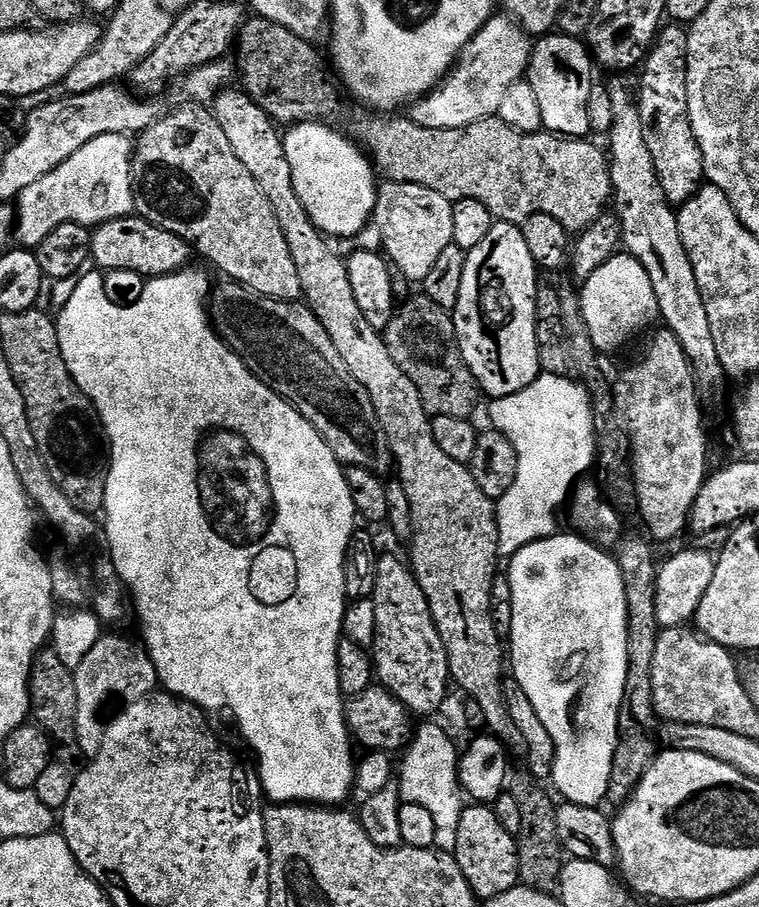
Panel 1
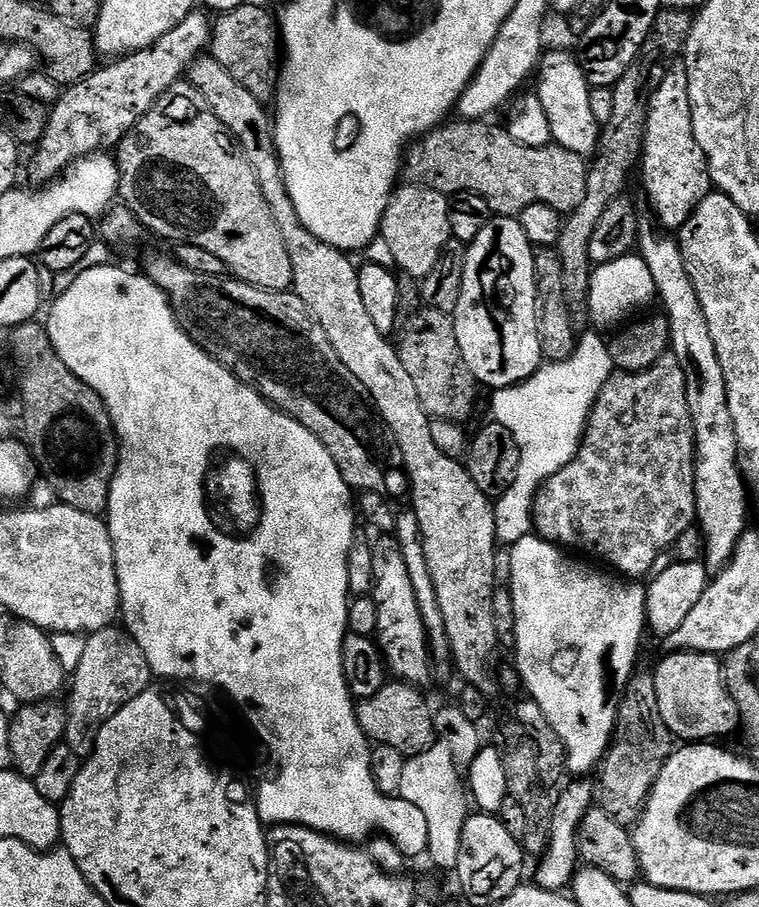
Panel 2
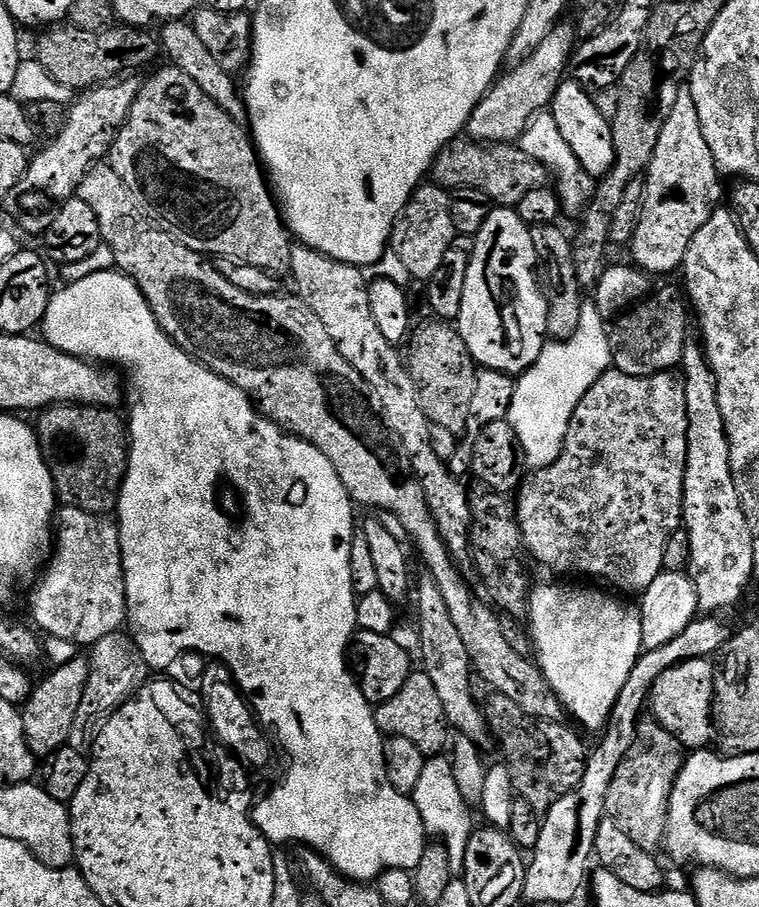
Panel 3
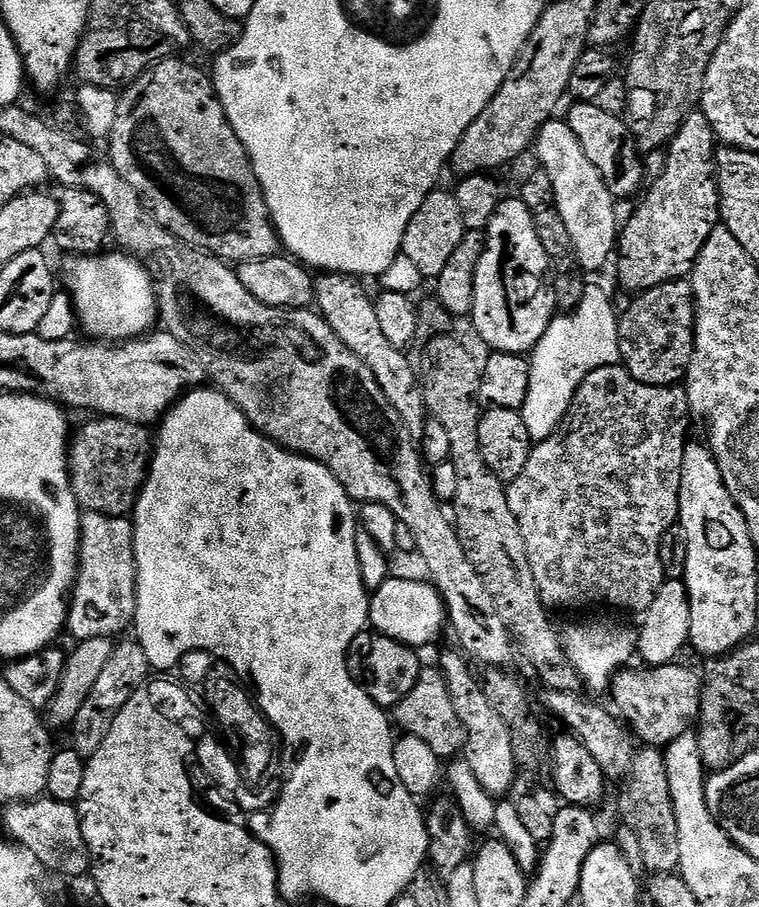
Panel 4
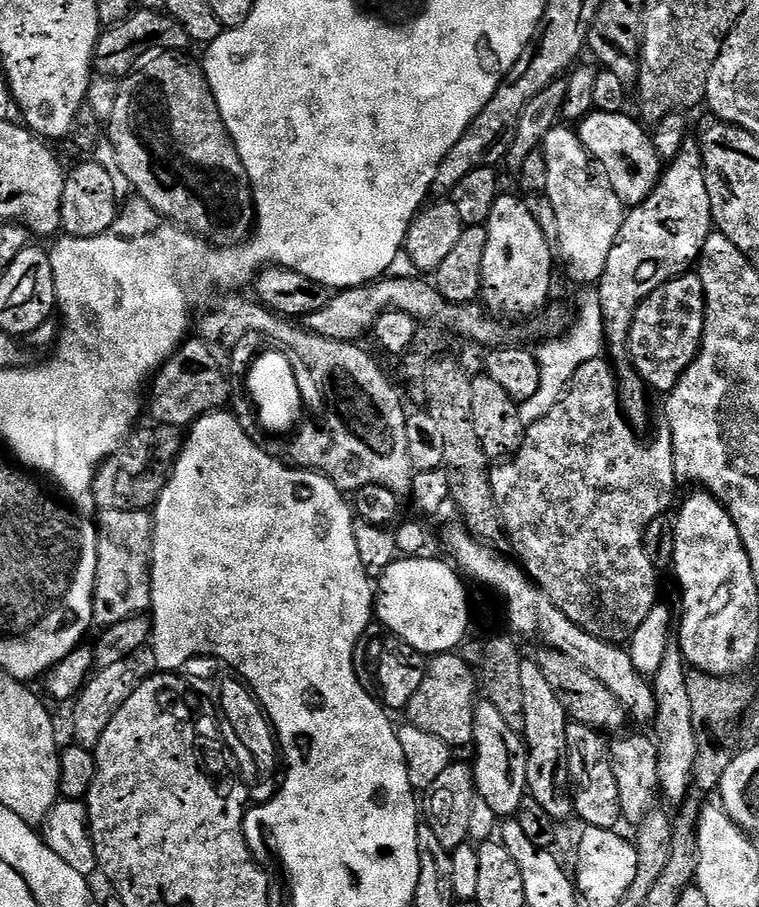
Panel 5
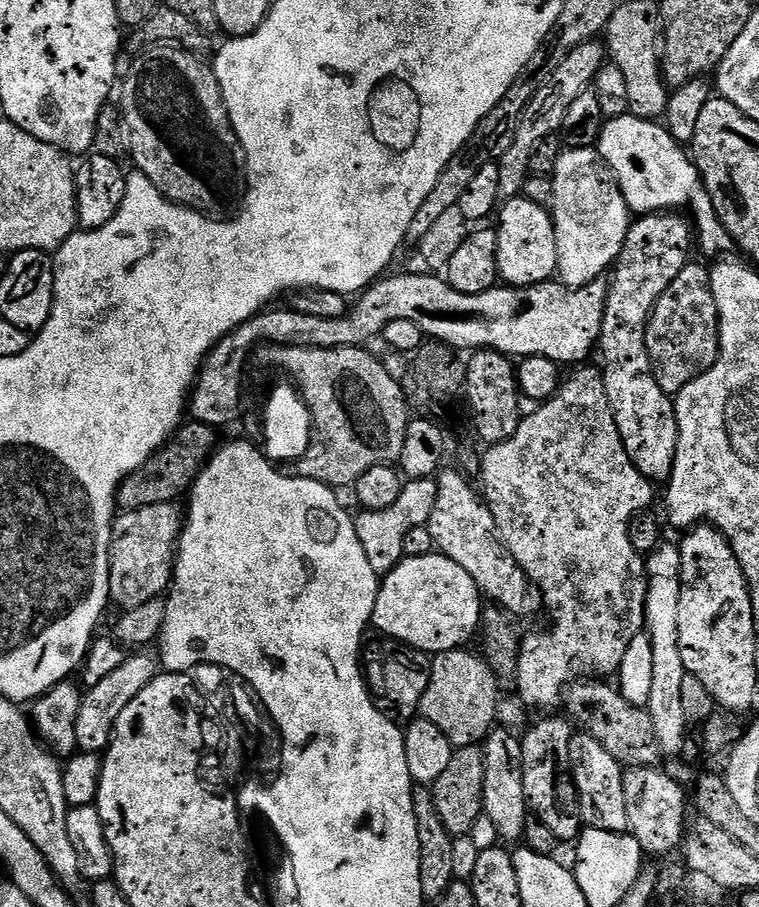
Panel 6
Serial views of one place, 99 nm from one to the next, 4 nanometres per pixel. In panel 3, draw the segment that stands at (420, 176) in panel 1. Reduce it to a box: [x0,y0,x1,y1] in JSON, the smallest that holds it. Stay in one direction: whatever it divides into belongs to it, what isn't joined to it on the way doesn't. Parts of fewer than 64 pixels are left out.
[431,138,550,206]

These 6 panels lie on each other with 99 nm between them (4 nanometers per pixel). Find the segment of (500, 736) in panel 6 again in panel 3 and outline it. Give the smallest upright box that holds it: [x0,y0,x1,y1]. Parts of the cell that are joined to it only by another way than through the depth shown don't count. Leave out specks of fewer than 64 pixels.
[414,575,490,745]

